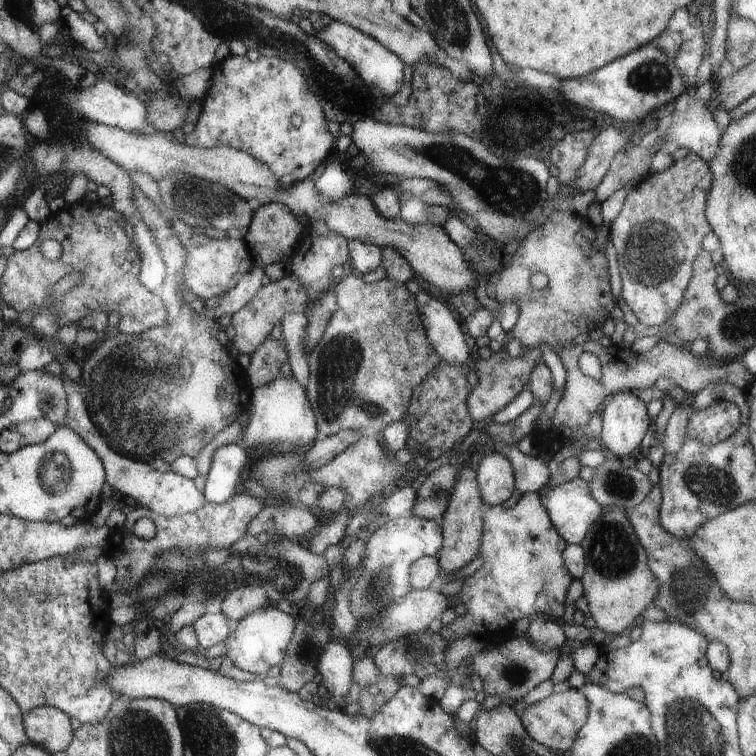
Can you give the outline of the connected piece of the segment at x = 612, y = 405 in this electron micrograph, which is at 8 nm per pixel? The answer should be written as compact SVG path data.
M618 391L612 400L604 402L603 409L599 414L602 425L601 432L596 439L601 444L601 448L607 454L616 458L620 458L624 454L637 452L641 438L645 436L645 432L648 431L650 426L650 419L647 417L643 401L626 391Z

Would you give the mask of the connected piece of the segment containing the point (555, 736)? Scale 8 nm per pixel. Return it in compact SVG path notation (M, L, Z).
M567 687L561 692L554 692L537 702L528 704L520 712L520 721L525 732L540 745L555 752L567 755L567 750L575 740L575 735L588 713L588 702L580 689Z

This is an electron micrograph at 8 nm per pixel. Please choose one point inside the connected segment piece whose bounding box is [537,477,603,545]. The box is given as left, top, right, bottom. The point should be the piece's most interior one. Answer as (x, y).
(571, 509)

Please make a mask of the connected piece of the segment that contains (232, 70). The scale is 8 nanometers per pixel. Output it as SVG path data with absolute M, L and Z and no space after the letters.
M228 55L215 64L213 70L214 74L210 80L210 87L208 93L204 96L204 101L201 102L201 113L199 114L197 122L193 125L193 127L186 127L186 140L185 143L187 145L197 145L201 148L212 149L215 147L231 147L234 149L239 149L253 155L257 160L263 162L263 164L267 165L267 168L270 169L272 173L278 180L281 180L283 176L289 176L289 174L293 174L295 170L299 170L301 166L305 166L305 174L303 176L307 176L309 172L311 172L314 168L317 168L319 164L325 163L331 152L334 150L334 137L326 127L327 120L326 115L322 111L321 102L318 100L313 92L310 92L308 86L306 84L306 77L302 73L302 70L295 63L281 60L277 57L266 57L260 55L260 57L256 61L251 61L247 58L246 55L238 56L238 55Z

